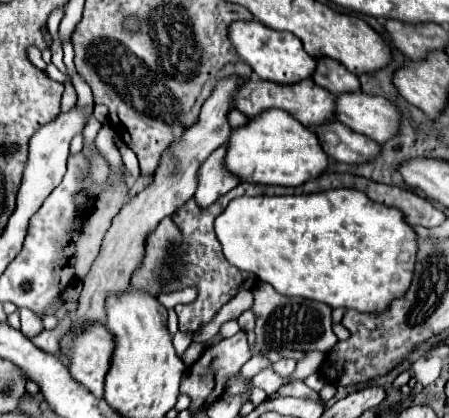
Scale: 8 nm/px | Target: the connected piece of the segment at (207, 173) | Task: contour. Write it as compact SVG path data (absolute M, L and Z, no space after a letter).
M226 145L218 147L200 167L198 189L194 193L194 199L200 207L212 205L218 197L222 197L240 183L240 177L224 167L224 157L226 157Z

